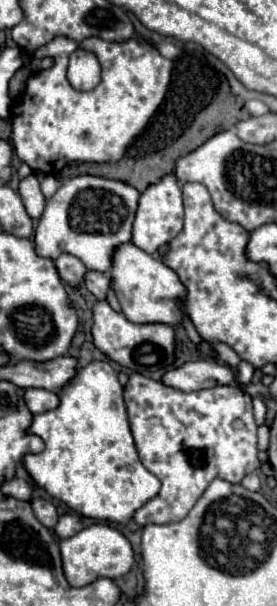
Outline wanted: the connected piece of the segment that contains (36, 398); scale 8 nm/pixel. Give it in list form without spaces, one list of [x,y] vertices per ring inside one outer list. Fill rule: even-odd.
[[[27,389],[25,395],[23,395],[23,399],[27,403],[27,409],[33,415],[43,413],[43,411],[49,411],[49,409],[55,409],[57,403],[59,403],[57,393],[47,391],[47,389]]]

